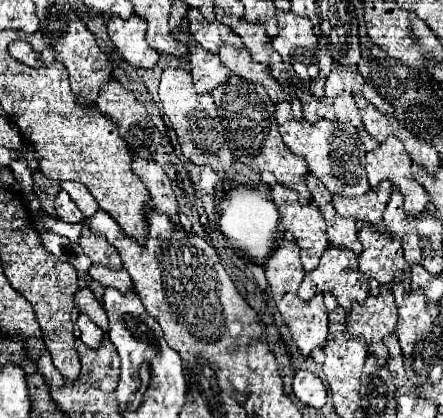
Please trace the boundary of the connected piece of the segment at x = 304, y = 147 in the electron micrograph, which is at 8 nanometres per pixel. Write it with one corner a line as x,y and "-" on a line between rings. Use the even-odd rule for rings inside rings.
287,101
275,105
275,117
279,121
279,133
285,145
295,155
305,157
309,171
317,175
333,195
361,197
367,193
369,183
365,177
365,149
363,143
359,141
357,129
351,123
339,123
337,119
319,119
315,123
309,123
307,119
295,121
-
321,171
331,171
331,173
321,173

